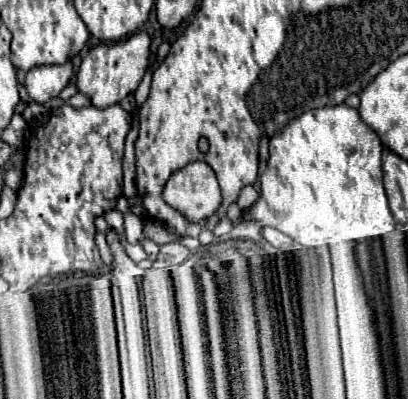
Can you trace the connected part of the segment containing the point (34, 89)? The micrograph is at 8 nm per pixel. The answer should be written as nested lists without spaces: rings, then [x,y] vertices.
[[[72,64],[64,66],[36,66],[26,72],[24,88],[30,96],[30,102],[48,102],[58,96],[62,88],[72,78]]]

